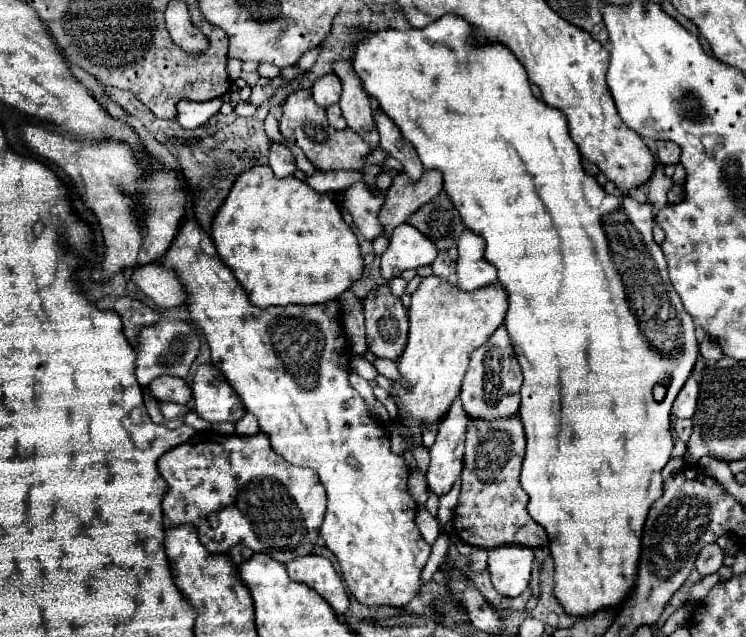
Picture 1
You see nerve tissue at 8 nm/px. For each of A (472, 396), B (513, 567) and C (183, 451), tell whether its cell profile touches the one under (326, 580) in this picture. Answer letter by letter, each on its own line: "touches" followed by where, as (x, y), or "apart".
A: apart
B: apart
C: touches (297, 557)

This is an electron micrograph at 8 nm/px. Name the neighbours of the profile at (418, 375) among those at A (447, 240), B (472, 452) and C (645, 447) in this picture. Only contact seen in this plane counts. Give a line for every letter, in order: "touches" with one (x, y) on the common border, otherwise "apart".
A: apart
B: apart
C: touches (507, 299)

